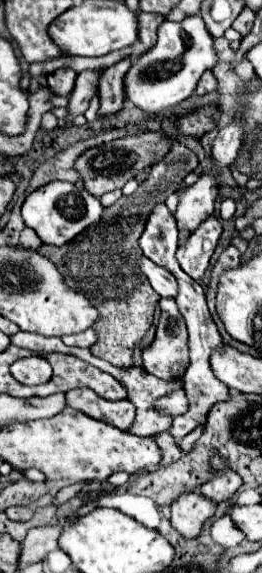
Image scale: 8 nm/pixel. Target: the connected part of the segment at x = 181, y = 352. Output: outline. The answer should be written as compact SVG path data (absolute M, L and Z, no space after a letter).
M173 298L159 300L161 318L157 324L155 342L143 350L143 368L157 378L173 378L187 370L189 350L187 350L187 326L175 306Z

